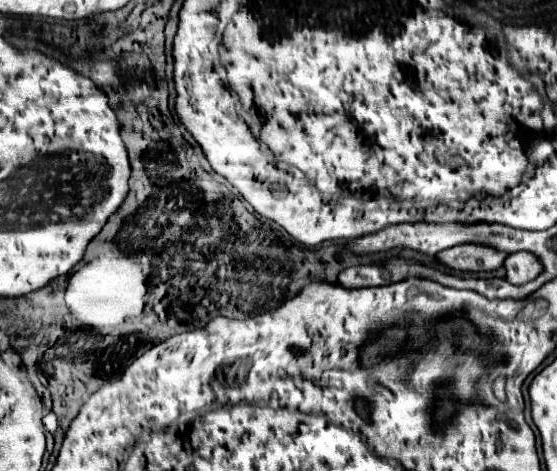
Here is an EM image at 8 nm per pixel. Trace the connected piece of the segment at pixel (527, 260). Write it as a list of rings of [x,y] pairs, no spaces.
[[[515,252],[505,258],[503,268],[505,268],[505,280],[519,286],[539,276],[541,262],[531,252]]]

